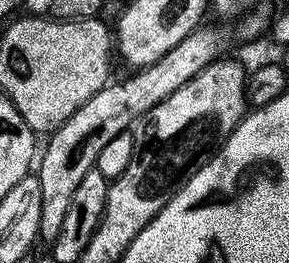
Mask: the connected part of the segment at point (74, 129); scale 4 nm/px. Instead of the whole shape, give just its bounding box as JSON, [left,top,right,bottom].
[37,25,222,245]

